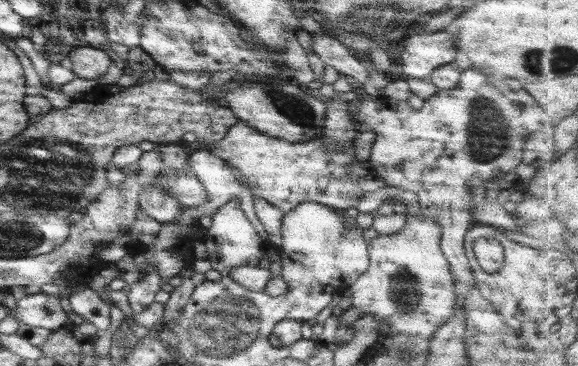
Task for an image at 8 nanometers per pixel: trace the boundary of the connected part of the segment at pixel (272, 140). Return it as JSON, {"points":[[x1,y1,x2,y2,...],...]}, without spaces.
{"points":[[336,97,324,101,325,122,323,123,323,131,314,139,303,141,303,143,288,143,272,136,262,135,247,123,238,120,228,128,222,139,211,144,195,144,195,148,206,150,208,153,219,157,230,168,234,168,244,179,244,184,252,196,276,207,283,215,288,214,296,205,305,202,321,204,343,213,348,208,355,208,364,195,364,192,357,188,357,180,348,178,348,165,354,160,353,137,358,130,355,129,353,121,351,121,350,103]]}

